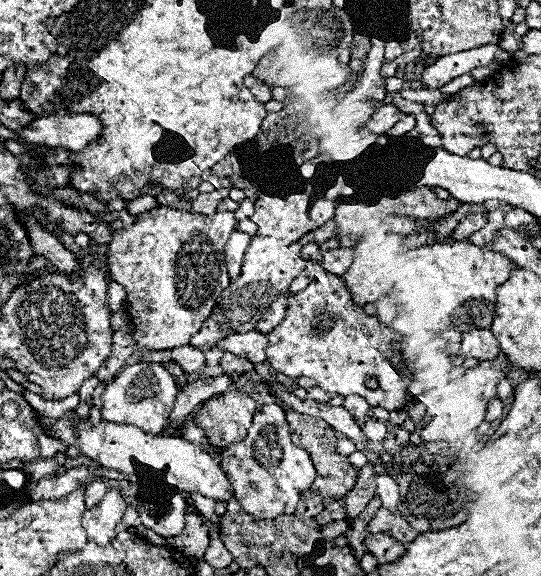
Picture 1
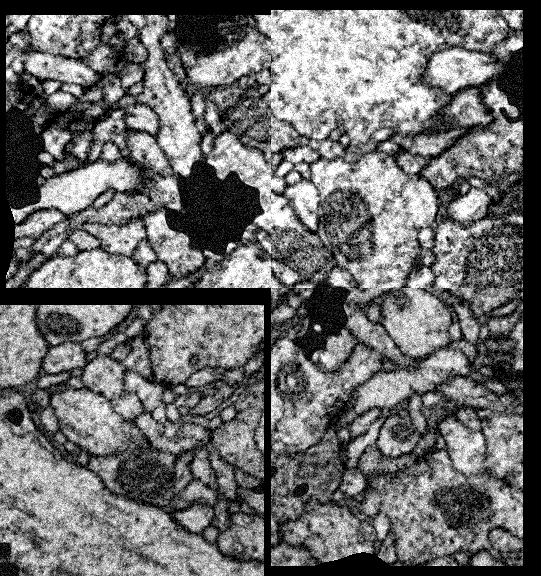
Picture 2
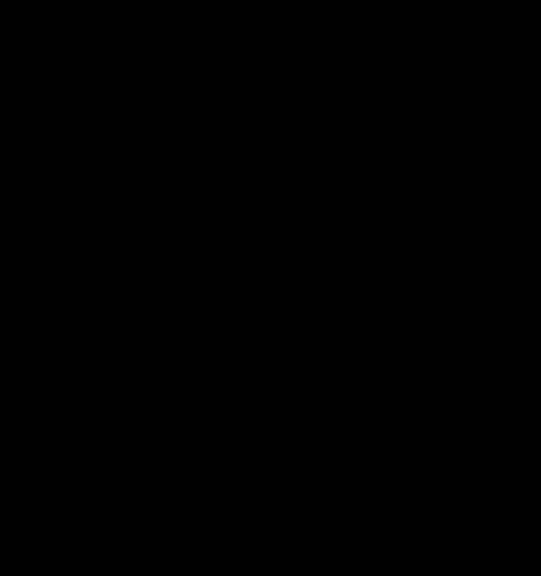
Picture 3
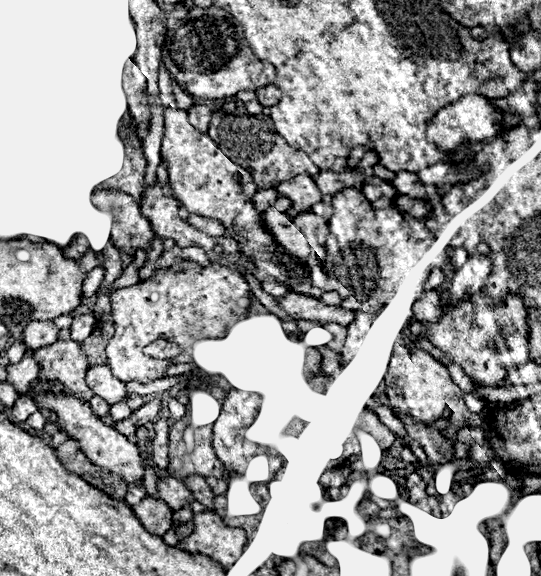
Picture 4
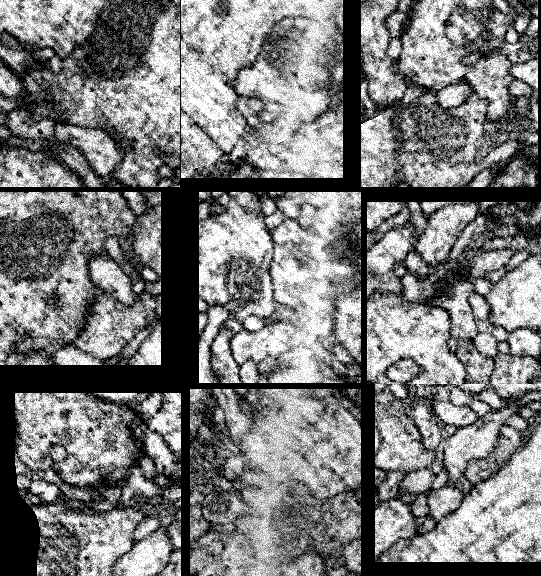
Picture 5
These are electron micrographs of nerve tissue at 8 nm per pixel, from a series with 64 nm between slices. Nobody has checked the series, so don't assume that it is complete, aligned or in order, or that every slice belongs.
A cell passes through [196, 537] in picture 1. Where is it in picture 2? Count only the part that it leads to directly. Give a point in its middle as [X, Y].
[370, 462]

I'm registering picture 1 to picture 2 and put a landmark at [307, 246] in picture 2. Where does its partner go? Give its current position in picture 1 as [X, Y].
[240, 295]

